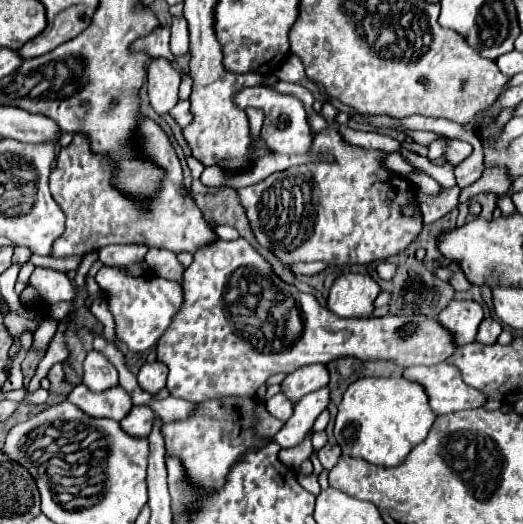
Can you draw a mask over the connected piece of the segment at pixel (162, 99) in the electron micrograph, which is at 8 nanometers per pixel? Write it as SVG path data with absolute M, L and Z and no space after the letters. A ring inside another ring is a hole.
M155 58L149 64L149 102L157 114L167 114L177 104L181 76L165 58Z

